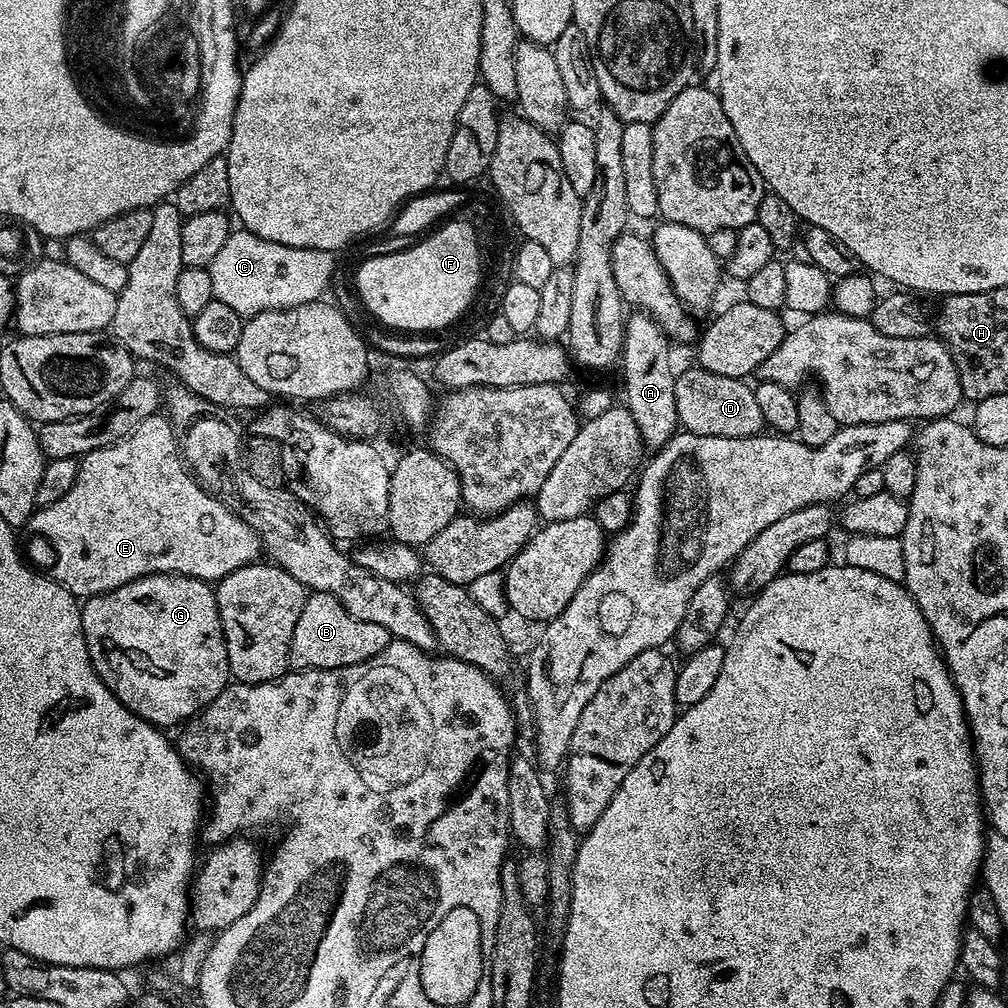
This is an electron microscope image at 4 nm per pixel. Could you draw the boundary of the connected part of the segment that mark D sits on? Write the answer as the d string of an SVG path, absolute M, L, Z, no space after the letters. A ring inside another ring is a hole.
M691 366L676 376L674 397L677 403L679 427L699 436L755 436L765 427L762 410L756 401L755 391L747 388L743 379L726 378L722 374L710 374L710 370Z

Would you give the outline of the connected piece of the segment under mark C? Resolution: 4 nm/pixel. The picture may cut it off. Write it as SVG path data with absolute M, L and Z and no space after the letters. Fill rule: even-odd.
M233 230L207 269L213 297L247 318L321 299L324 291L329 291L332 276L338 271L336 258L326 250L282 246L278 242L266 242L266 238L258 238L253 232Z

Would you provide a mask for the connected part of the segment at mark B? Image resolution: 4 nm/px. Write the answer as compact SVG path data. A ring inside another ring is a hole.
M312 592L306 606L302 606L298 626L294 626L288 663L296 670L341 668L379 656L389 642L388 631L382 626L374 626L374 622L362 622L351 616L336 596L328 592Z

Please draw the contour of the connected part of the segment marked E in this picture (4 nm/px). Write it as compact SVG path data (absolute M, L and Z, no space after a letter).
M167 415L146 418L135 432L117 444L79 457L78 463L80 469L74 486L58 502L37 508L26 525L27 531L48 540L56 555L51 575L72 596L101 596L131 580L167 572L215 582L261 559L262 545L257 532L190 475L178 447L178 432Z

